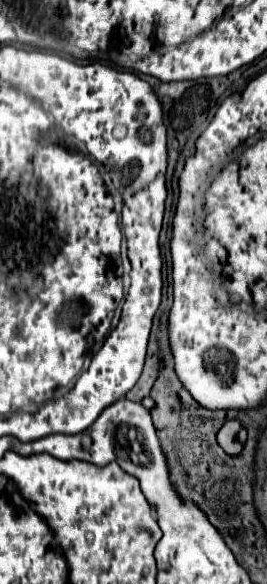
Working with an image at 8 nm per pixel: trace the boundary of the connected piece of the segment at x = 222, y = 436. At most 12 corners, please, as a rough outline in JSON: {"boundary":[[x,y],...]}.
{"boundary":[[227,421],[217,441],[227,455],[243,449],[239,421]]}

